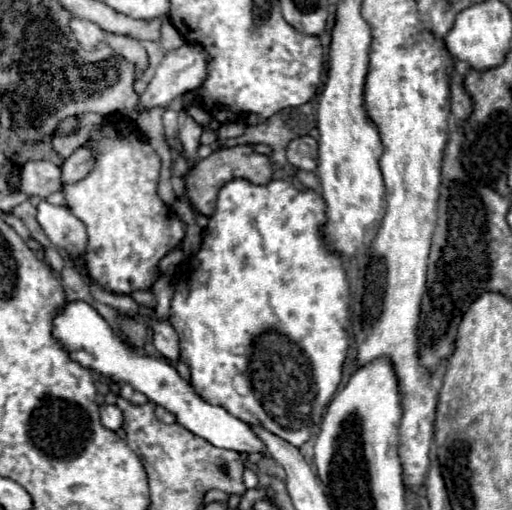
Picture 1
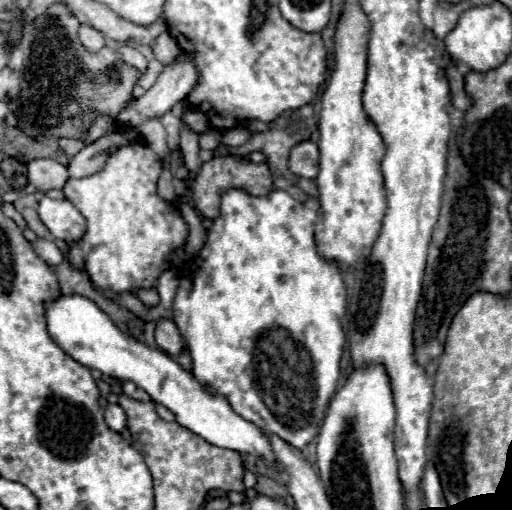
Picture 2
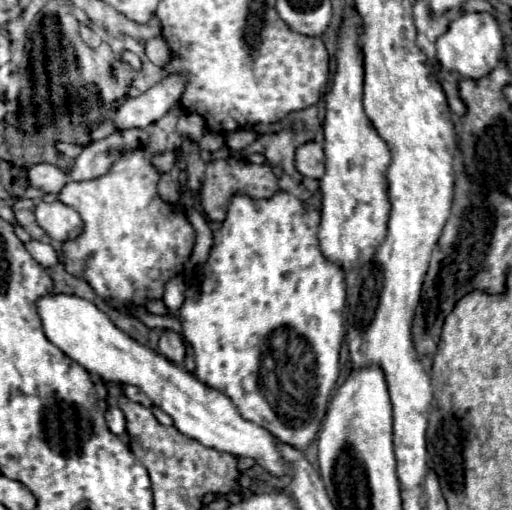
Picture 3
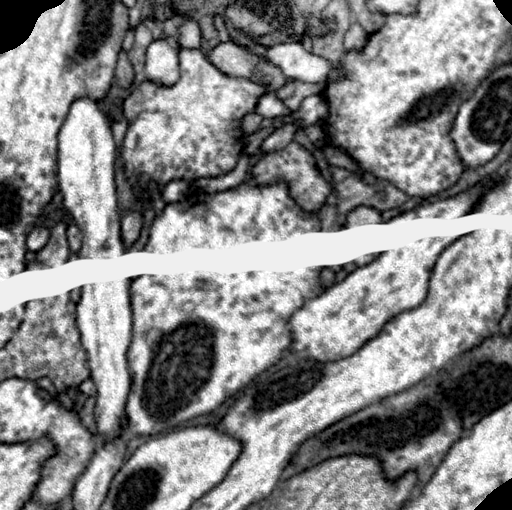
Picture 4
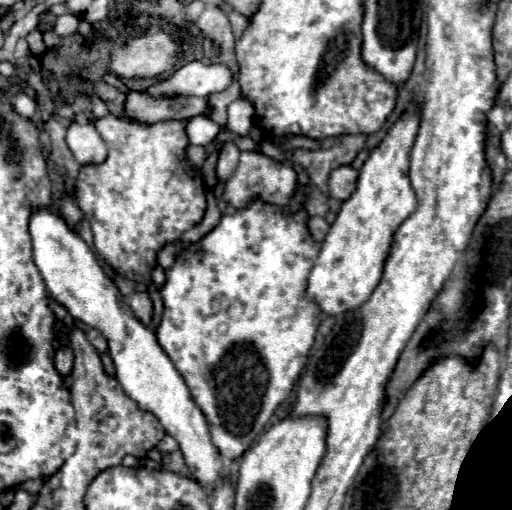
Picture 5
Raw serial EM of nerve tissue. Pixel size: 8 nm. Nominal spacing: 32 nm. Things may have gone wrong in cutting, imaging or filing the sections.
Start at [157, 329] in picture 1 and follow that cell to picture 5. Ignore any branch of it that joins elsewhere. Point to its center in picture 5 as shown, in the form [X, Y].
[140, 305]

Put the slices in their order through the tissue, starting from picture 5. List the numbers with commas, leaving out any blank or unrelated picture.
5, 4, 3, 2, 1

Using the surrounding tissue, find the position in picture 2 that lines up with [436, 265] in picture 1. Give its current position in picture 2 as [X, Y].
[432, 265]

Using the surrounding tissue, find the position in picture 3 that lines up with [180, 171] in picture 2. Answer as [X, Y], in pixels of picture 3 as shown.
[182, 173]

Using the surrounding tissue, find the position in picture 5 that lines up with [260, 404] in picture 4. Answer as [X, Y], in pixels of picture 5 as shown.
[325, 372]

